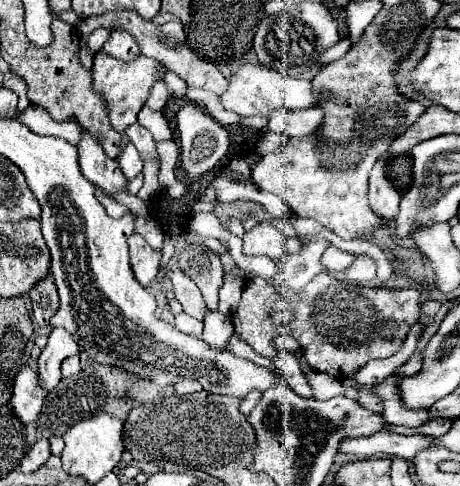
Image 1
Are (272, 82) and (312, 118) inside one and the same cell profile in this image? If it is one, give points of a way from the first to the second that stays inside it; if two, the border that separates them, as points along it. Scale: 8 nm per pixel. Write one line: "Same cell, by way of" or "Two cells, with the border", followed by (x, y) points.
Two cells, with the border (269, 118), (269, 116), (273, 112), (275, 112), (276, 109), (279, 108), (288, 109), (289, 112), (303, 112), (304, 109), (321, 108)

